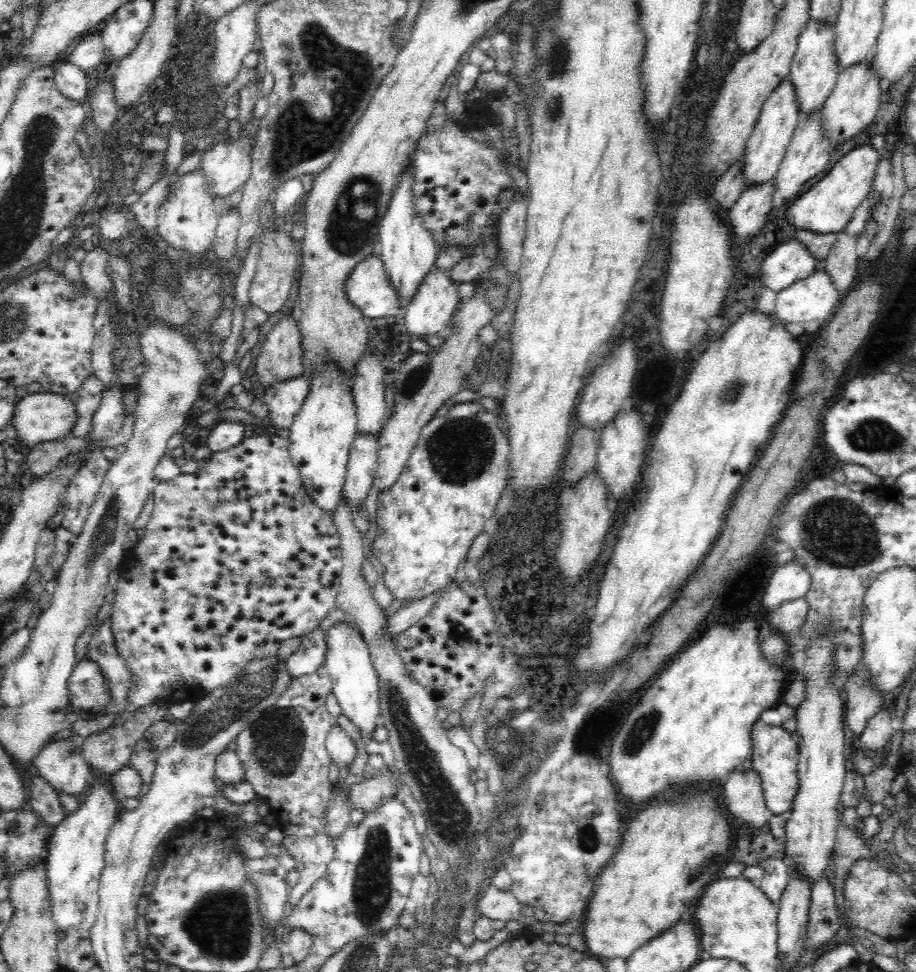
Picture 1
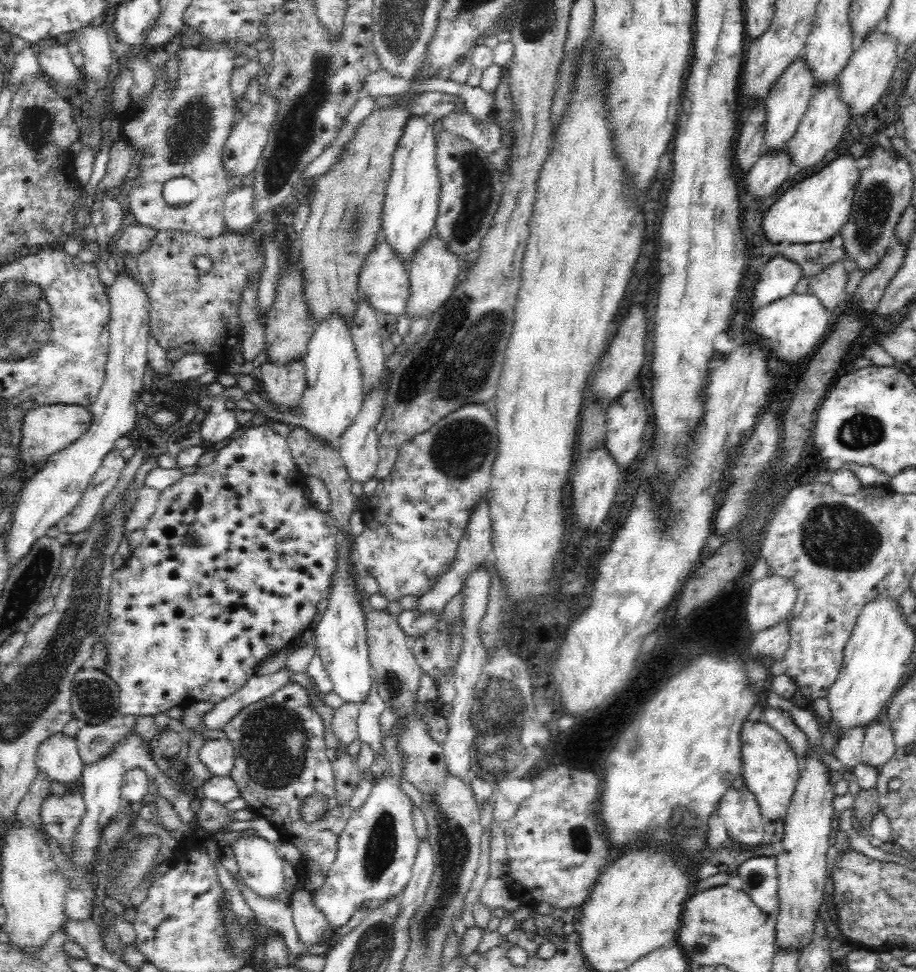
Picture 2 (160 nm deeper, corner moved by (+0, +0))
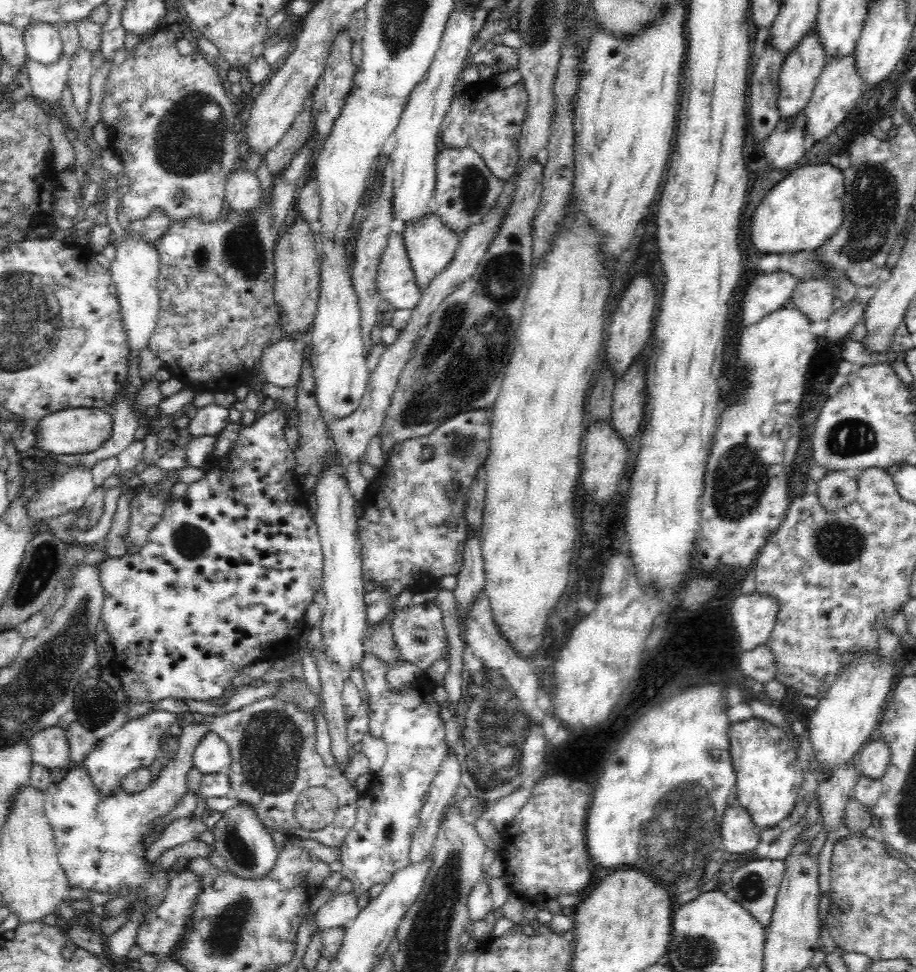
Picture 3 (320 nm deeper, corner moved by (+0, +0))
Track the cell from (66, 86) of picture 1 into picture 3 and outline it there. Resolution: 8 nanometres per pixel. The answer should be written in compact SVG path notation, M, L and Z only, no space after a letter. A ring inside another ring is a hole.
M32 20L22 34L28 59L40 64L53 64L59 60L63 44L56 25Z

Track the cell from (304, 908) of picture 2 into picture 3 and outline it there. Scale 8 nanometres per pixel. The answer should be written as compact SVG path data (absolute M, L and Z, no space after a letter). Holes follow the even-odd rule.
M353 890L332 896L316 913L317 929L323 931L334 926L345 926L346 922L354 919L361 911L357 899Z

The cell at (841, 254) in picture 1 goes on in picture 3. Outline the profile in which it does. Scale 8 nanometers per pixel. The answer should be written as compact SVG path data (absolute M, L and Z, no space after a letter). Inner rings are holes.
M816 278L807 281L798 281L791 296L789 304L802 311L802 315L813 322L827 321L834 312L832 302L832 281Z

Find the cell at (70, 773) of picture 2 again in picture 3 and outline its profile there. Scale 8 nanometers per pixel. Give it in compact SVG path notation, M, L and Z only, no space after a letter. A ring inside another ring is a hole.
M48 726L44 730L32 734L28 748L32 762L45 766L47 769L57 766L67 771L72 765L66 735L60 726Z

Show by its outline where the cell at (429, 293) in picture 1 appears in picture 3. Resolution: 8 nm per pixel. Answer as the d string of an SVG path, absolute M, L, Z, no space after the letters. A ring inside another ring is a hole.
M434 210L428 214L422 214L422 218L408 222L402 232L403 242L409 255L411 266L416 277L416 282L422 291L432 282L432 278L444 270L444 266L450 262L456 247L458 246L460 234L446 226Z

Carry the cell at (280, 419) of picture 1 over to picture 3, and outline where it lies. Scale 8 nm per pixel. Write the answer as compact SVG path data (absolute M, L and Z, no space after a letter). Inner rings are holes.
M295 333L266 346L260 358L260 365L268 383L288 388L298 382L304 342L304 334Z

